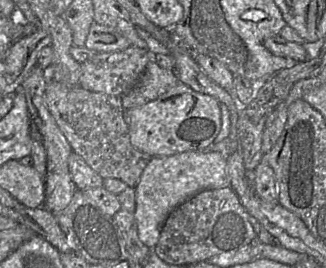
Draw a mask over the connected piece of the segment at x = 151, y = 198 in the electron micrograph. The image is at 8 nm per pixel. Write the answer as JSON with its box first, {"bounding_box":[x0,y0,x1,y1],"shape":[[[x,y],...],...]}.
{"bounding_box":[134,150,229,249],"shape":[[[205,150],[188,151],[172,156],[151,158],[138,182],[135,192],[134,219],[139,240],[152,249],[158,242],[168,215],[181,203],[204,191],[229,186],[227,156]]]}

